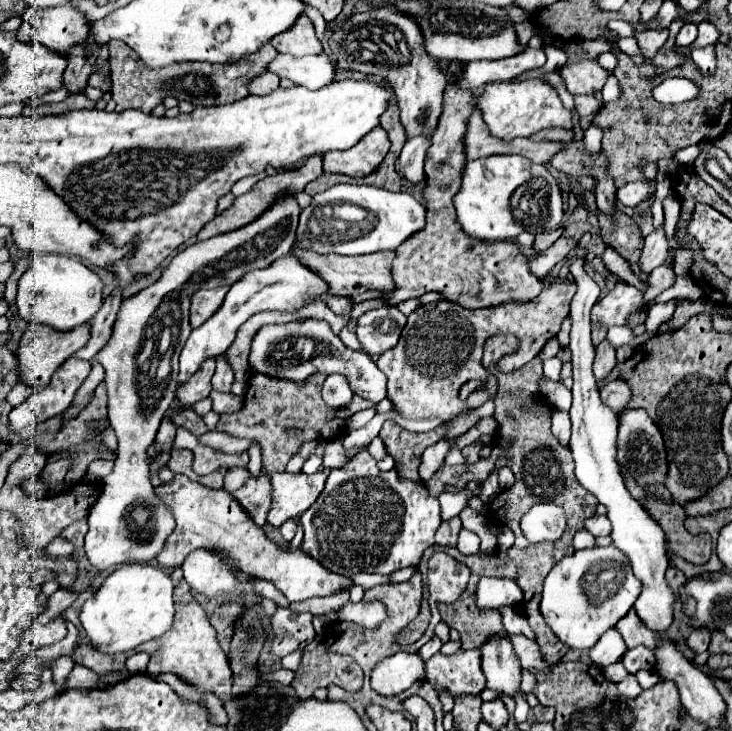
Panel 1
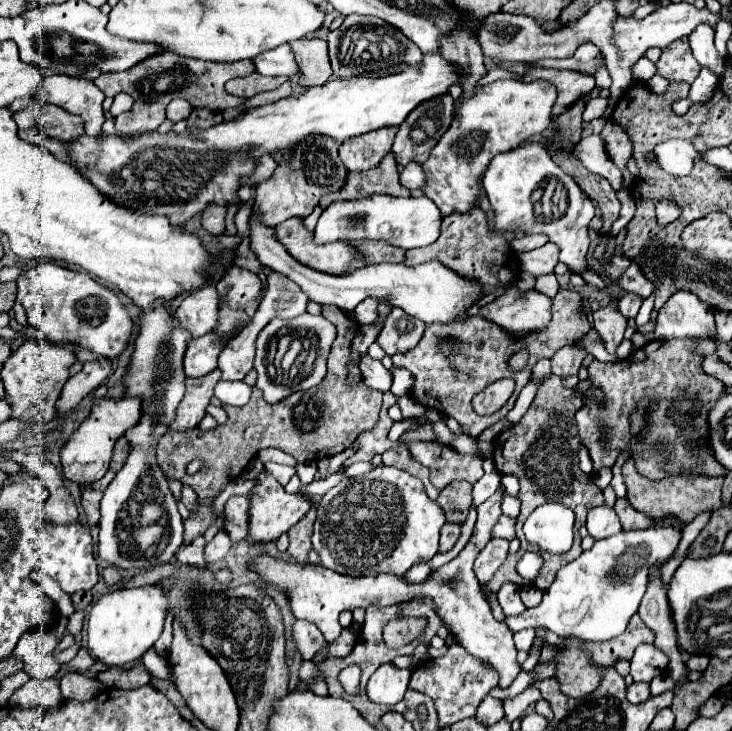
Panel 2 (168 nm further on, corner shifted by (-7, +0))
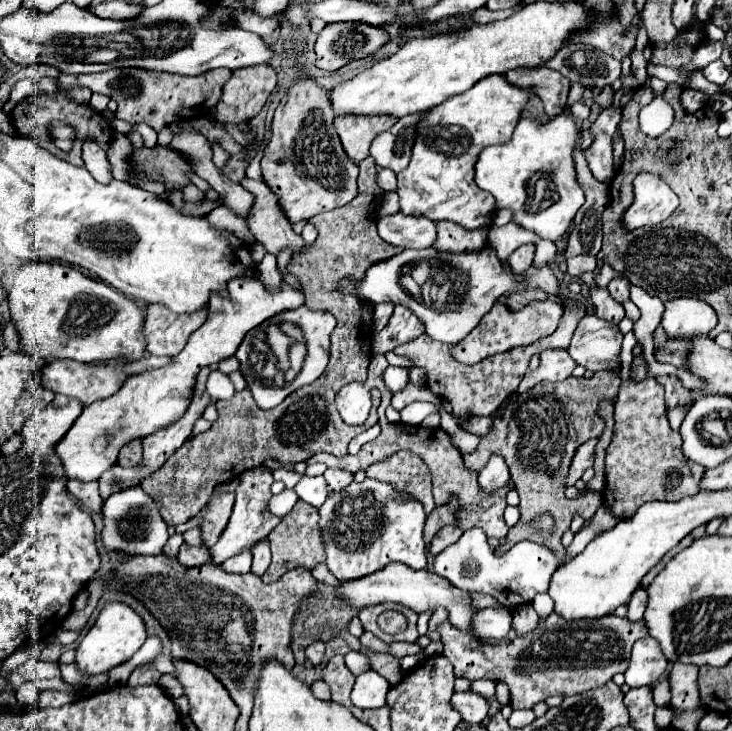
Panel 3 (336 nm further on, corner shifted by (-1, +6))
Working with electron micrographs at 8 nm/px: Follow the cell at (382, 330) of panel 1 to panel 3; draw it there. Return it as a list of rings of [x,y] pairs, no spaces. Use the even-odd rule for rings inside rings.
[[[401,305],[395,307],[389,323],[385,325],[383,331],[379,331],[373,337],[373,351],[375,353],[387,353],[393,351],[397,345],[409,343],[415,337],[419,337],[423,333],[423,325],[417,319],[417,315]]]

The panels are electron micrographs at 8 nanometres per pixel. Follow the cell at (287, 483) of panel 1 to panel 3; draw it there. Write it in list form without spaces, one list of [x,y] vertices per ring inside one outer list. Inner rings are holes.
[[[259,465],[259,467],[253,467],[253,469],[247,469],[241,473],[239,477],[239,485],[235,489],[235,507],[233,507],[233,515],[229,519],[229,525],[223,533],[223,537],[217,541],[217,545],[213,545],[209,551],[211,551],[211,561],[213,563],[221,563],[237,553],[241,553],[245,547],[251,547],[255,545],[257,541],[265,539],[281,521],[283,517],[277,517],[273,515],[269,509],[267,509],[267,503],[269,499],[273,497],[271,493],[271,485],[273,485],[273,475],[271,471],[265,467],[265,465]]]

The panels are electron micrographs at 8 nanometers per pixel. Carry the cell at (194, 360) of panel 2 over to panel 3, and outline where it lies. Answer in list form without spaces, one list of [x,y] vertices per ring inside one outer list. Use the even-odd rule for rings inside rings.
[[[151,355],[147,359],[139,359],[139,361],[133,361],[133,363],[113,367],[113,365],[87,365],[87,363],[77,363],[77,361],[71,361],[71,359],[57,359],[57,361],[51,361],[51,363],[45,365],[43,375],[41,375],[41,385],[51,389],[53,393],[63,393],[63,395],[75,397],[81,403],[89,405],[93,401],[99,401],[99,399],[105,399],[105,397],[113,395],[129,375],[135,375],[135,373],[141,373],[141,371],[147,371],[147,369],[161,369],[165,365],[169,365],[171,361],[173,361],[173,357]]]

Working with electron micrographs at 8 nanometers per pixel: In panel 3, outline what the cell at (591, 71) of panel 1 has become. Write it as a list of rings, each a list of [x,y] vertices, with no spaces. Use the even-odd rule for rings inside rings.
[[[521,67],[505,73],[505,79],[517,87],[535,87],[535,93],[541,97],[545,113],[549,117],[555,117],[565,111],[571,83],[561,73],[547,67],[535,67],[535,69]]]

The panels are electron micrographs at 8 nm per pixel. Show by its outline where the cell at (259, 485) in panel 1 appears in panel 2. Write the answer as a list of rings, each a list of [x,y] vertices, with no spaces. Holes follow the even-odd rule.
[[[245,495],[229,497],[229,501],[225,503],[225,527],[223,529],[233,543],[245,539],[247,523],[249,523],[247,497]]]

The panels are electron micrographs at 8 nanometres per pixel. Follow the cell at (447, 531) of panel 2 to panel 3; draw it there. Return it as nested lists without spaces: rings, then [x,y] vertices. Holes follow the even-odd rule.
[[[445,525],[443,529],[439,529],[431,541],[431,547],[429,547],[429,553],[431,555],[437,555],[441,553],[445,547],[449,547],[451,543],[455,543],[459,537],[463,535],[463,531],[455,525]]]

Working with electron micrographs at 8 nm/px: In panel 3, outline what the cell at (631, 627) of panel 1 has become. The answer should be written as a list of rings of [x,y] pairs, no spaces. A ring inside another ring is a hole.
[[[551,613],[547,621],[539,621],[539,627],[529,637],[517,637],[511,643],[491,645],[481,643],[467,633],[461,633],[445,621],[439,627],[443,639],[443,653],[455,667],[457,677],[467,679],[491,679],[505,681],[511,691],[513,709],[531,709],[535,703],[549,695],[577,695],[589,689],[601,687],[615,673],[623,673],[629,663],[631,647],[637,639],[647,637],[645,621],[629,621],[627,617],[605,615],[597,621],[565,621],[557,613]]]

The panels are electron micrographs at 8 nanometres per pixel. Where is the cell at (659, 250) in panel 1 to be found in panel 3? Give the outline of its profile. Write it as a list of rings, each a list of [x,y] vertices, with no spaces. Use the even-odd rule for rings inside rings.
[[[615,277],[615,279],[607,285],[607,289],[609,289],[609,293],[613,295],[613,299],[615,299],[615,301],[623,303],[623,301],[627,301],[627,299],[629,299],[631,283],[629,283],[625,277]]]

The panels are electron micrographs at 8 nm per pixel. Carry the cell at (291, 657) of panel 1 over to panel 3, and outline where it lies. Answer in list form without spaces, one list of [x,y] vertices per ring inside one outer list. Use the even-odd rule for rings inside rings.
[[[318,680],[311,685],[311,690],[318,699],[329,701],[331,693],[328,685],[323,680]]]

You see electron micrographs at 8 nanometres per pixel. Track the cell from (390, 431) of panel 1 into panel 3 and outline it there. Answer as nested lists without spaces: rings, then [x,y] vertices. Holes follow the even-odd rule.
[[[401,450],[393,453],[387,459],[369,465],[365,473],[369,477],[389,481],[397,485],[397,489],[405,489],[425,505],[427,513],[433,511],[435,501],[431,493],[431,473],[425,463],[413,452]]]

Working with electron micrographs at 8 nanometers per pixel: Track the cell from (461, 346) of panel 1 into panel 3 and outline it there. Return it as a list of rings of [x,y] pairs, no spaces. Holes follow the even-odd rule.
[[[567,299],[565,305],[563,305],[563,315],[559,319],[559,327],[549,337],[545,337],[541,341],[535,341],[531,345],[525,345],[525,347],[509,349],[505,353],[487,357],[487,359],[479,361],[477,365],[459,363],[451,355],[455,345],[447,345],[447,343],[435,341],[435,339],[431,339],[425,333],[421,337],[405,343],[405,345],[399,345],[397,349],[393,349],[393,353],[413,361],[415,367],[423,367],[425,369],[425,387],[431,389],[431,393],[437,395],[439,399],[447,399],[451,403],[451,413],[455,417],[463,417],[467,413],[473,413],[473,415],[493,415],[499,409],[499,405],[511,393],[517,391],[517,385],[521,383],[521,379],[523,379],[523,375],[527,371],[527,363],[529,363],[529,359],[533,355],[537,355],[537,353],[541,353],[545,349],[553,349],[553,347],[563,347],[563,349],[569,347],[569,341],[571,341],[571,337],[573,337],[573,333],[577,329],[577,323],[581,321],[581,317],[585,317],[585,313],[587,313],[585,303]]]

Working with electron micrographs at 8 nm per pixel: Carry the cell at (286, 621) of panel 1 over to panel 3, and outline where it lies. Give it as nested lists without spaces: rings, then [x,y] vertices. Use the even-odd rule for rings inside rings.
[[[313,641],[307,649],[305,649],[305,653],[307,653],[307,659],[313,663],[313,665],[321,665],[321,663],[325,663],[325,643],[323,641]]]

